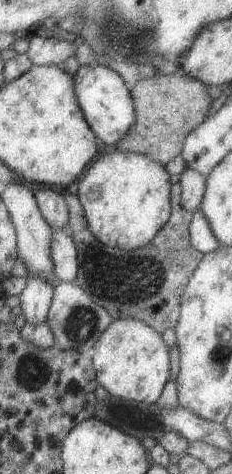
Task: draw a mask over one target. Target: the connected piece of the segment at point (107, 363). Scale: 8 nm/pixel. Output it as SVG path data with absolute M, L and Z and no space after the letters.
M131 318L111 319L106 330L96 340L89 357L97 384L109 395L150 405L158 400L168 381L168 351L169 348L164 344L161 334L142 321Z

